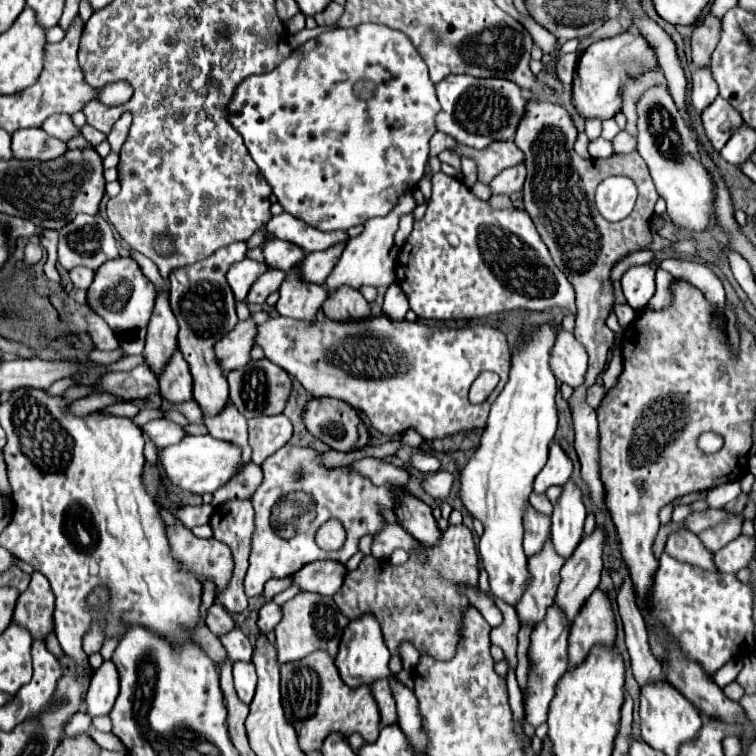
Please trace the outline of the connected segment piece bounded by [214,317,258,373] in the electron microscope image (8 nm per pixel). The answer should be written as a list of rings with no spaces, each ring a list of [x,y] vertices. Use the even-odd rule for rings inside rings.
[[[248,317],[244,321],[238,321],[238,325],[214,345],[216,357],[226,373],[244,367],[250,361],[250,351],[254,347],[256,331],[258,325],[254,323],[252,317]]]

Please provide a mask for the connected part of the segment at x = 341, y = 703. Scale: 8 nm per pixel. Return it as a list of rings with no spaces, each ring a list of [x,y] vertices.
[[[314,651],[300,661],[286,663],[280,667],[282,671],[282,707],[286,713],[286,721],[298,733],[298,745],[304,753],[320,751],[324,739],[330,733],[342,733],[350,737],[352,733],[360,733],[368,743],[376,741],[380,733],[380,715],[376,709],[376,701],[372,701],[370,687],[350,689],[338,675],[334,659],[326,651]]]

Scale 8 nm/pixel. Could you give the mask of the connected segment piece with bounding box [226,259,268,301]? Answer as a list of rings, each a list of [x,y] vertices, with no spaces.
[[[244,259],[236,265],[230,267],[226,279],[234,291],[234,297],[236,301],[244,301],[252,283],[260,277],[260,273],[266,273],[268,271],[268,265],[266,263],[258,263],[254,259]]]

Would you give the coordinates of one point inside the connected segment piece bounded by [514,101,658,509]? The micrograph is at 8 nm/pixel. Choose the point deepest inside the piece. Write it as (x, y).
(559, 191)

